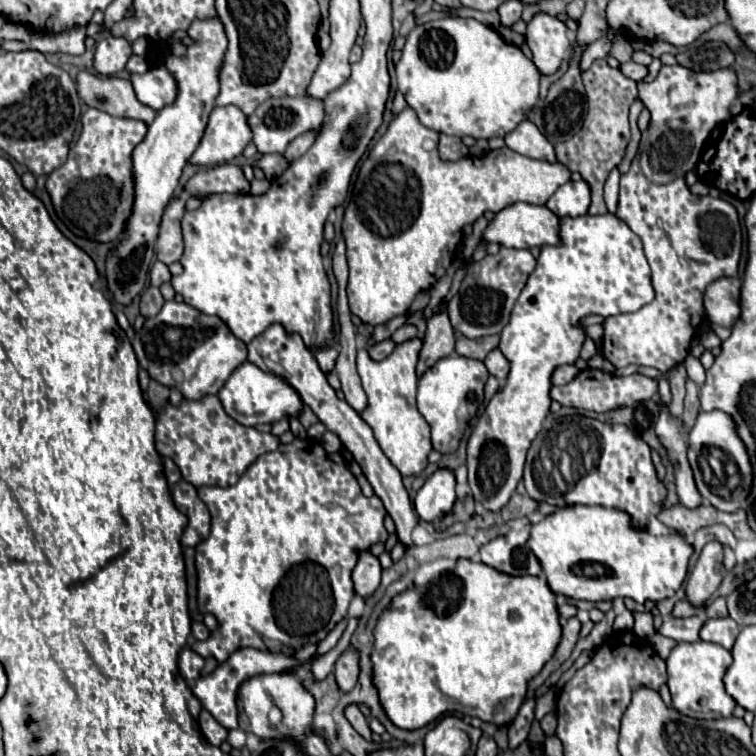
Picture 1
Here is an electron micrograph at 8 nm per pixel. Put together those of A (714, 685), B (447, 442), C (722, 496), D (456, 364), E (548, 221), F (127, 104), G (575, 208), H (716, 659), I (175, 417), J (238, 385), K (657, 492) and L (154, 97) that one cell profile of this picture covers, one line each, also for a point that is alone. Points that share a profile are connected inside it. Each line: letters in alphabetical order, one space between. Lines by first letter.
A H
B D
C
E
F
G
I
J
K
L

